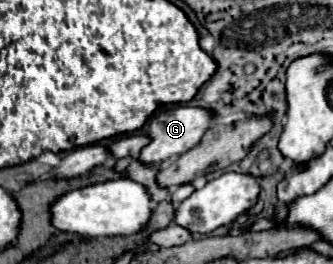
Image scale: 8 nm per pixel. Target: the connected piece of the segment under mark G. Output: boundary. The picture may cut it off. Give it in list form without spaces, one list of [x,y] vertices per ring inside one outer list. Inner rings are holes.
[[[168,107],[168,109],[156,111],[150,119],[152,141],[142,149],[140,161],[162,163],[162,161],[168,161],[176,155],[190,151],[194,145],[198,145],[198,141],[202,139],[202,135],[210,127],[210,123],[212,123],[212,113],[206,109],[200,109],[200,107]]]

